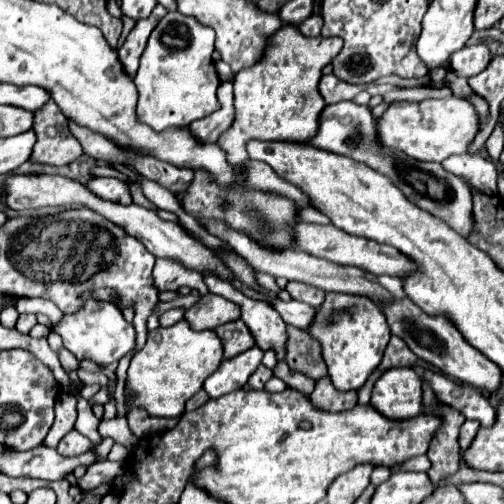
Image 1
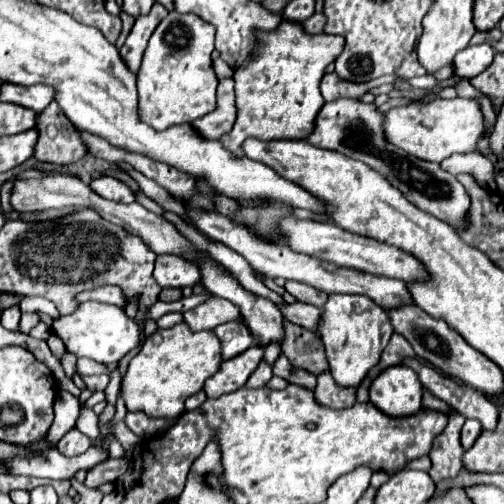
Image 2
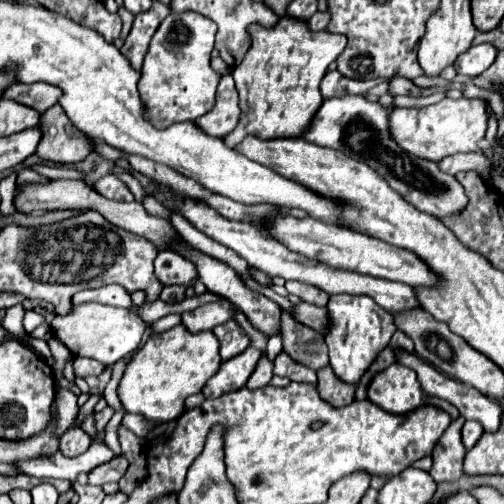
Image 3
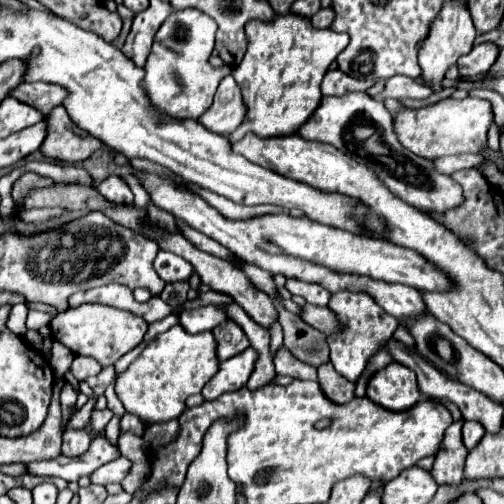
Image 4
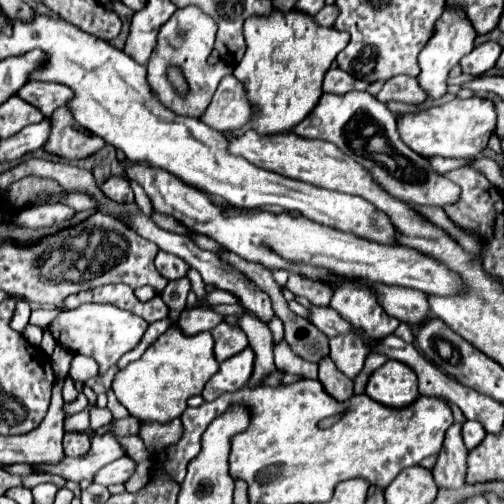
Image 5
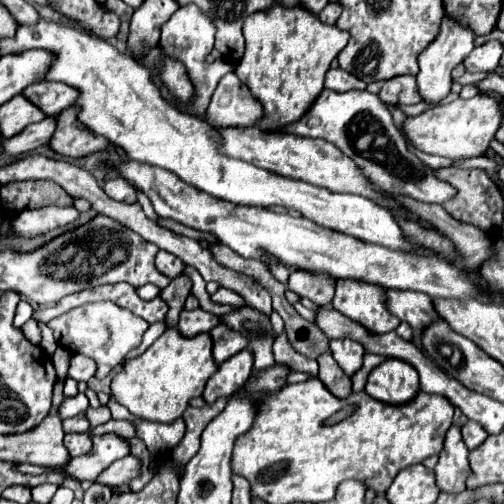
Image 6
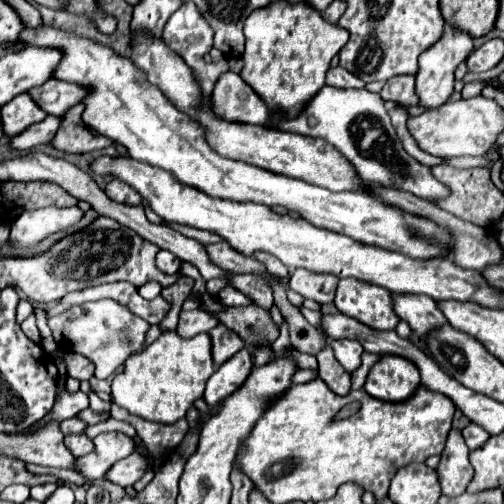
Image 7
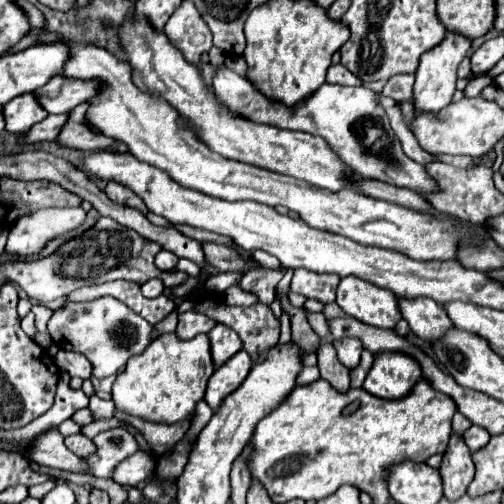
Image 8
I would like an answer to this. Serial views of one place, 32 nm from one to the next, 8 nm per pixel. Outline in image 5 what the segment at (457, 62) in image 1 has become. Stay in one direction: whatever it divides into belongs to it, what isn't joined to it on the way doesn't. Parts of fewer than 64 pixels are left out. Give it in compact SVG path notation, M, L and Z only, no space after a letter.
M494 40L476 46L468 56L464 56L460 60L462 72L466 72L466 74L486 74L486 72L490 72L496 66L500 52L502 52L502 46L496 44Z

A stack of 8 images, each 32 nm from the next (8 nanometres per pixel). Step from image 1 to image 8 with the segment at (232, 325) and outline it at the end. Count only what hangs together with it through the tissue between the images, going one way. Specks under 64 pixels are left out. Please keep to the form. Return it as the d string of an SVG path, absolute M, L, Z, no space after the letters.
M216 324L212 332L208 332L208 338L210 338L210 350L212 350L212 360L216 368L220 368L238 350L242 350L242 342L238 334L224 324Z

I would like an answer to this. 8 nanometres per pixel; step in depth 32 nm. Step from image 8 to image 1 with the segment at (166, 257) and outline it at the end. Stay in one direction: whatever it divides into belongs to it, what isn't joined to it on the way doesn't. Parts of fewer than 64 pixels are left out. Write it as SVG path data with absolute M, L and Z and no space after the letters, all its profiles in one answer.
M156 258L154 284L160 290L178 290L180 286L187 286L202 295L209 292L200 272L192 272L192 268L184 268L184 264L172 258Z

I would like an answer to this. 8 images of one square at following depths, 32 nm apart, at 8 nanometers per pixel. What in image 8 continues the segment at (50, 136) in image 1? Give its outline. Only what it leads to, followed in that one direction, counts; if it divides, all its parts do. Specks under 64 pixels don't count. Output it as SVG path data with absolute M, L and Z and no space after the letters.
M80 104L70 112L68 122L64 124L60 136L56 138L62 146L82 150L82 152L94 152L94 150L106 150L112 148L116 142L102 132L96 132L86 120L84 112L88 110L88 104Z

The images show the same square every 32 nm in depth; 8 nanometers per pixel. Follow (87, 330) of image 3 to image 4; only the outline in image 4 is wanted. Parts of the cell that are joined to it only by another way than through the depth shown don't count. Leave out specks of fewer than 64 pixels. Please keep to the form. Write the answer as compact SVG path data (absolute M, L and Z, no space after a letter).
M82 304L78 308L70 308L66 312L56 314L50 322L50 332L54 340L62 342L74 354L96 358L102 368L112 366L120 356L136 348L142 342L146 330L148 324L140 316L106 304Z

